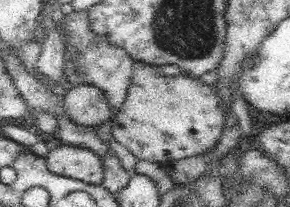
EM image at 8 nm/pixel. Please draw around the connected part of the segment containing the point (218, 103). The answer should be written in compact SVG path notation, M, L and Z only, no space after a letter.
M140 60L125 105L113 122L113 135L140 159L171 165L180 159L213 151L227 126L227 107L218 84L207 85L199 78L180 74L163 75L155 64Z

